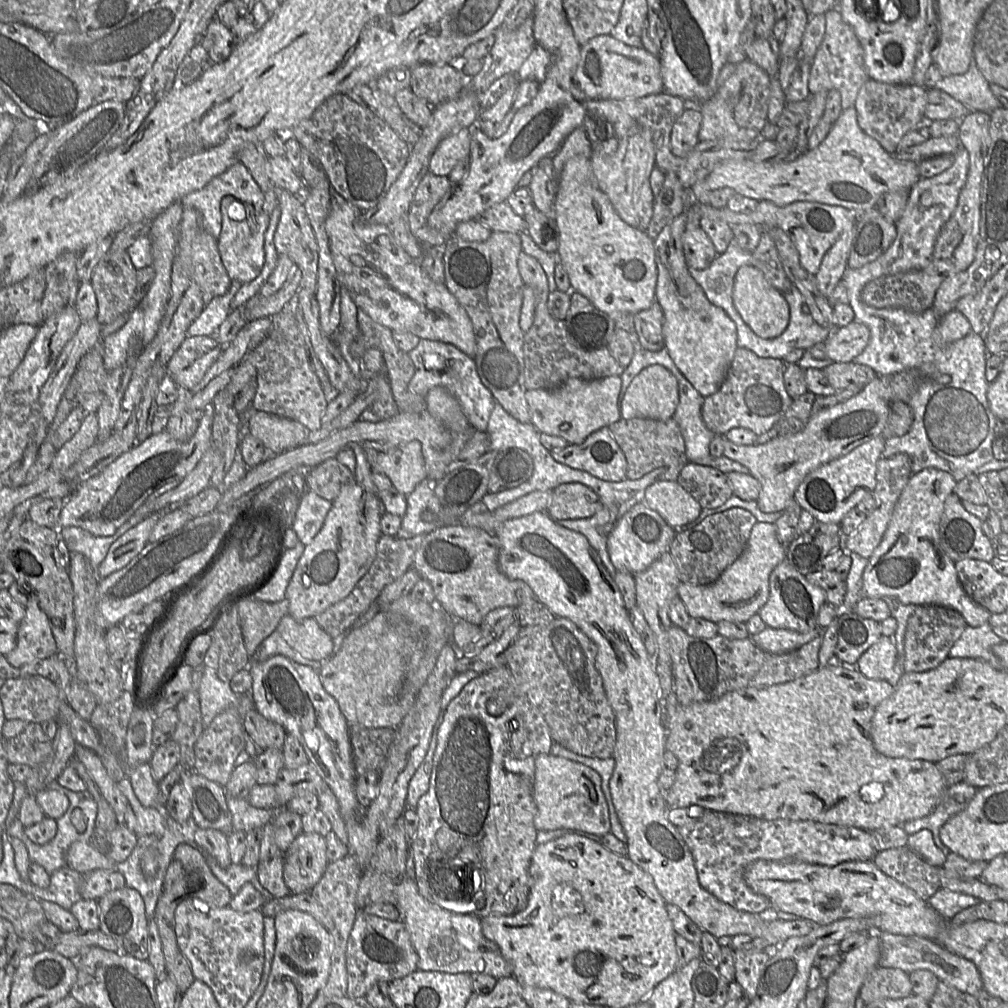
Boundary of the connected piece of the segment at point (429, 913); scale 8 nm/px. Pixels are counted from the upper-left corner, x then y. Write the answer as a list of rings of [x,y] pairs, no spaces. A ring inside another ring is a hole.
[[[408,875],[397,881],[396,894],[397,907],[402,915],[401,921],[406,925],[411,943],[418,955],[418,970],[438,971],[450,974],[483,973],[498,979],[512,976],[512,966],[504,959],[499,947],[484,935],[480,917],[454,913],[433,904],[420,894],[415,880]]]

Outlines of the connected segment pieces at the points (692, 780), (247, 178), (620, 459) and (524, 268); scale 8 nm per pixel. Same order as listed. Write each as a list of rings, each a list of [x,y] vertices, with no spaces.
[[[839,663],[837,665],[828,665],[824,668],[818,668],[816,671],[812,672],[809,675],[800,677],[796,680],[775,684],[763,688],[755,688],[755,687],[747,687],[735,691],[731,691],[723,695],[722,697],[708,702],[697,702],[692,703],[686,706],[680,706],[675,698],[675,693],[671,692],[668,696],[668,704],[667,704],[667,717],[666,717],[666,751],[672,752],[675,757],[678,759],[678,767],[676,770],[676,777],[673,785],[670,789],[667,790],[666,801],[667,805],[670,808],[685,808],[692,805],[698,805],[705,809],[710,809],[717,812],[725,812],[730,814],[737,814],[743,816],[750,816],[764,820],[777,820],[777,819],[787,819],[787,820],[794,820],[794,821],[804,821],[804,820],[811,820],[826,824],[834,824],[839,826],[846,826],[846,827],[855,827],[860,828],[866,831],[872,831],[876,829],[880,829],[883,827],[890,827],[896,825],[903,825],[905,822],[919,819],[929,815],[942,801],[946,790],[947,790],[947,783],[945,777],[938,769],[937,764],[934,762],[921,760],[921,759],[908,759],[908,758],[892,758],[884,756],[878,753],[873,745],[872,737],[871,737],[871,727],[872,727],[872,719],[875,714],[875,711],[878,705],[885,700],[886,698],[890,697],[895,690],[895,687],[892,686],[887,680],[875,680],[865,677],[856,667],[854,666],[847,666],[844,663]]]
[[[237,159],[222,174],[212,178],[200,190],[187,194],[180,201],[183,208],[194,208],[200,213],[204,228],[217,239],[222,223],[220,204],[222,199],[227,196],[232,196],[242,203],[253,205],[256,211],[261,210],[265,198],[265,194],[253,179],[249,170]]]
[[[606,427],[593,432],[580,444],[551,453],[555,461],[598,479],[608,482],[627,480],[625,455]]]
[[[521,252],[518,257],[518,270],[524,283],[536,294],[536,309],[531,327],[524,334],[524,384],[528,390],[555,389],[567,380],[580,378],[584,380],[602,379],[621,376],[624,367],[611,356],[607,349],[586,350],[577,345],[571,337],[564,319],[554,318],[547,308],[550,293],[549,280],[540,263],[533,257]]]

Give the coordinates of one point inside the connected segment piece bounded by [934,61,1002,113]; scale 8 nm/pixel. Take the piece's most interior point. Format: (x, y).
(972, 89)

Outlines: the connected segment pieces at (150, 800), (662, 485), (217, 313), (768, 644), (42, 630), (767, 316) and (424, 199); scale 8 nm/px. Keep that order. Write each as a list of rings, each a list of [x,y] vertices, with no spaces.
[[[149,762],[128,769],[128,778],[134,795],[144,807],[164,807],[159,801],[159,789]]]
[[[677,481],[655,482],[646,489],[643,503],[656,511],[672,528],[691,524],[703,511]]]
[[[235,287],[223,295],[214,297],[187,330],[188,336],[215,335],[233,310],[231,301],[235,295]]]
[[[766,627],[765,630],[750,636],[750,638],[755,645],[766,652],[784,654],[821,636],[824,629],[816,627],[809,632],[800,633],[790,629]]]
[[[33,595],[25,606],[24,618],[18,623],[15,648],[6,657],[14,667],[57,655],[57,643],[45,612]]]
[[[750,265],[738,270],[734,279],[732,297],[741,318],[757,336],[764,339],[776,338],[787,328],[790,309],[784,294],[770,285],[758,268]]]
[[[427,172],[421,178],[407,212],[411,234],[416,234],[427,224],[433,209],[452,193],[454,186],[448,179],[448,175],[440,176]]]

